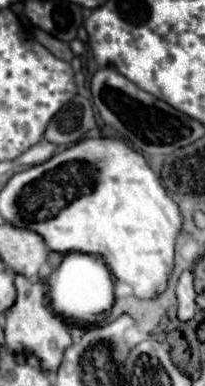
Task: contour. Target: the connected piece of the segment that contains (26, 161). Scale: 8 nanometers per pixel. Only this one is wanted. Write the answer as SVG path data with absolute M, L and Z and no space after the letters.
M40 141L38 145L34 145L26 153L22 153L16 159L16 163L22 163L22 165L40 165L40 163L48 161L56 151L58 151L58 145L52 145L48 141Z

